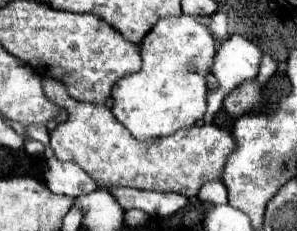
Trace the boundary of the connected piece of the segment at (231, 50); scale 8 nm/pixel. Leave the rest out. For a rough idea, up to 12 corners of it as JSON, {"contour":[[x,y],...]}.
{"contour":[[239,34],[219,44],[211,74],[205,124],[223,98],[257,76],[261,50]]}

